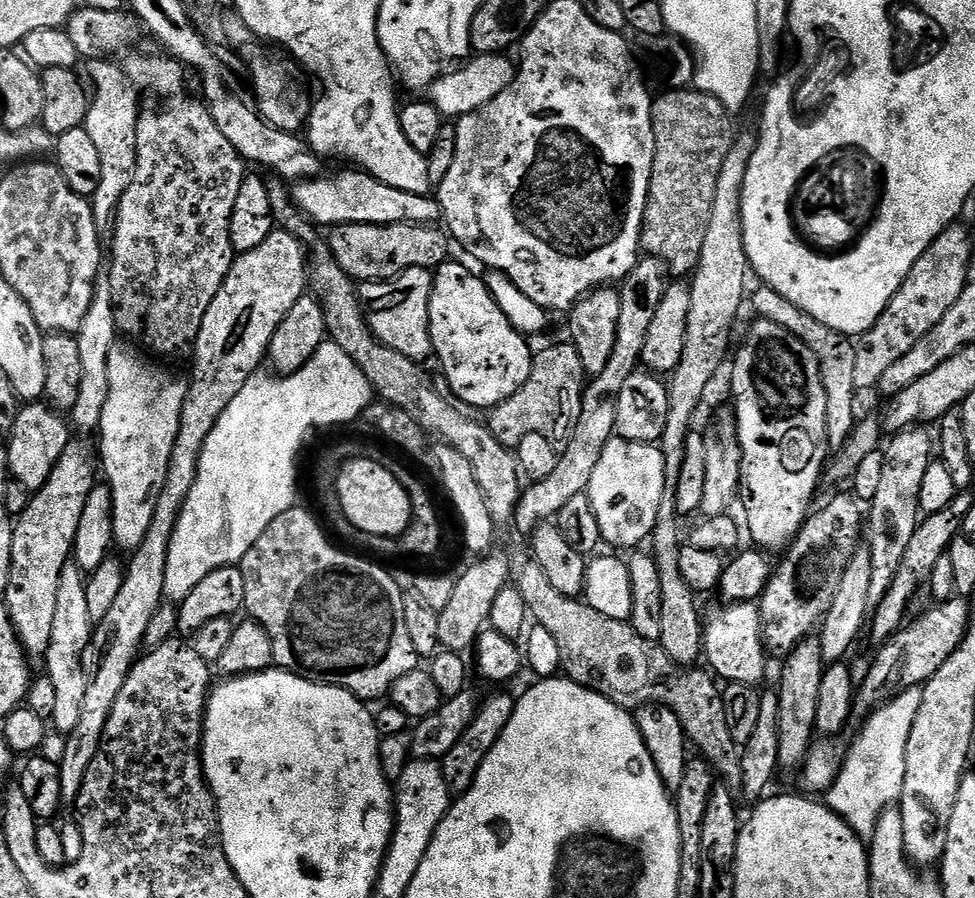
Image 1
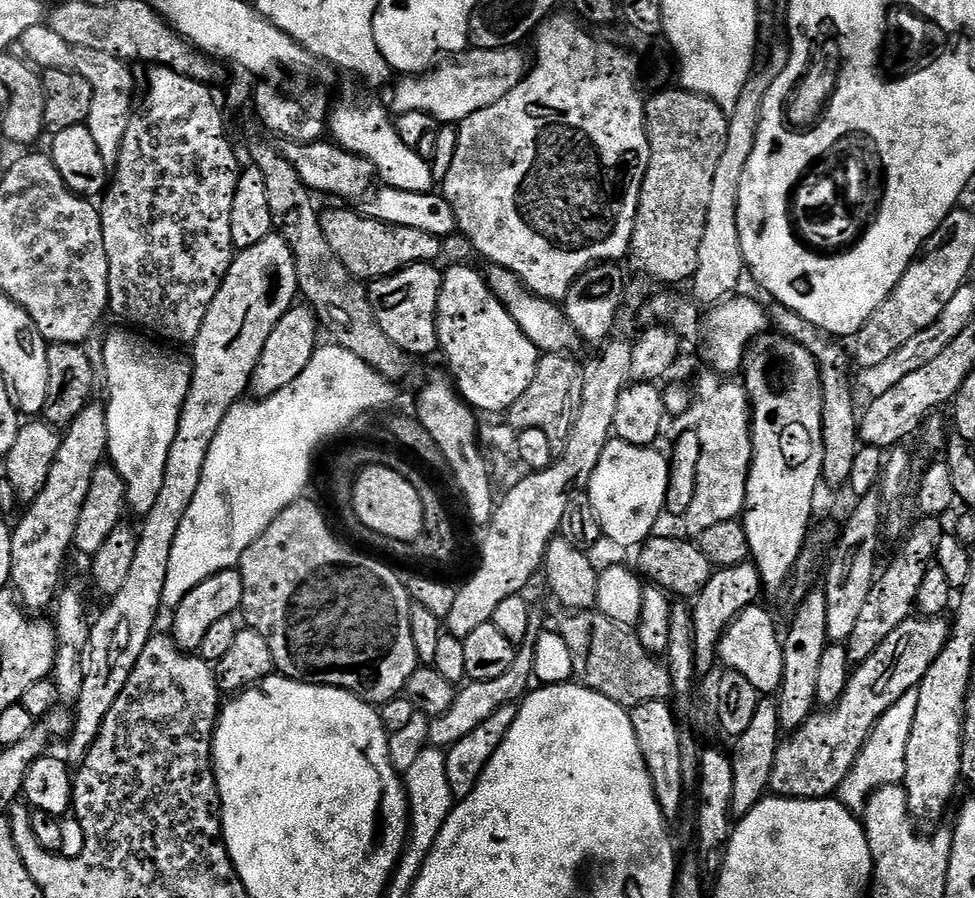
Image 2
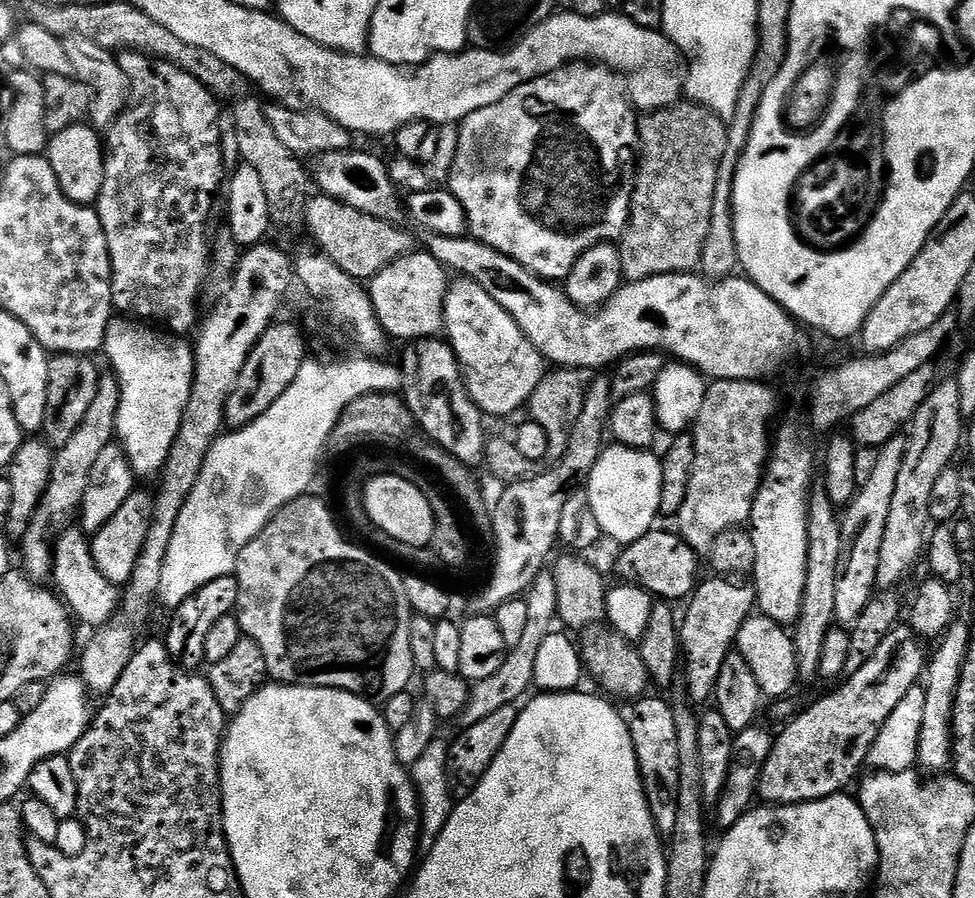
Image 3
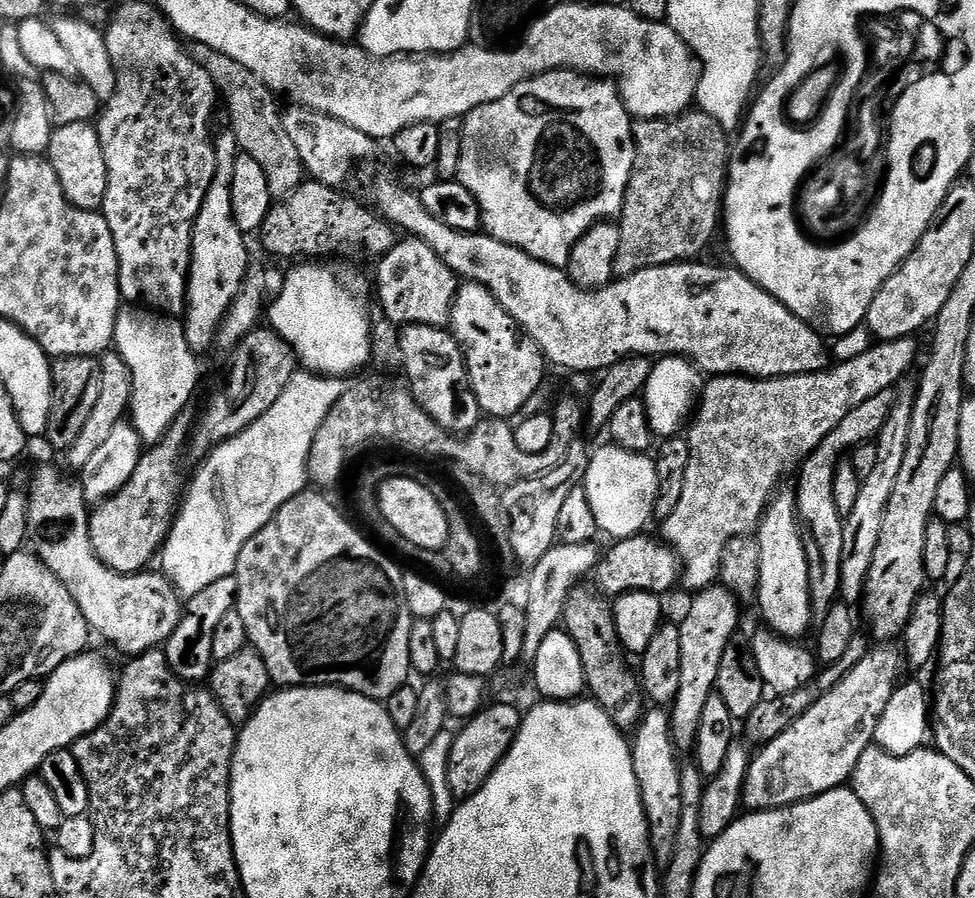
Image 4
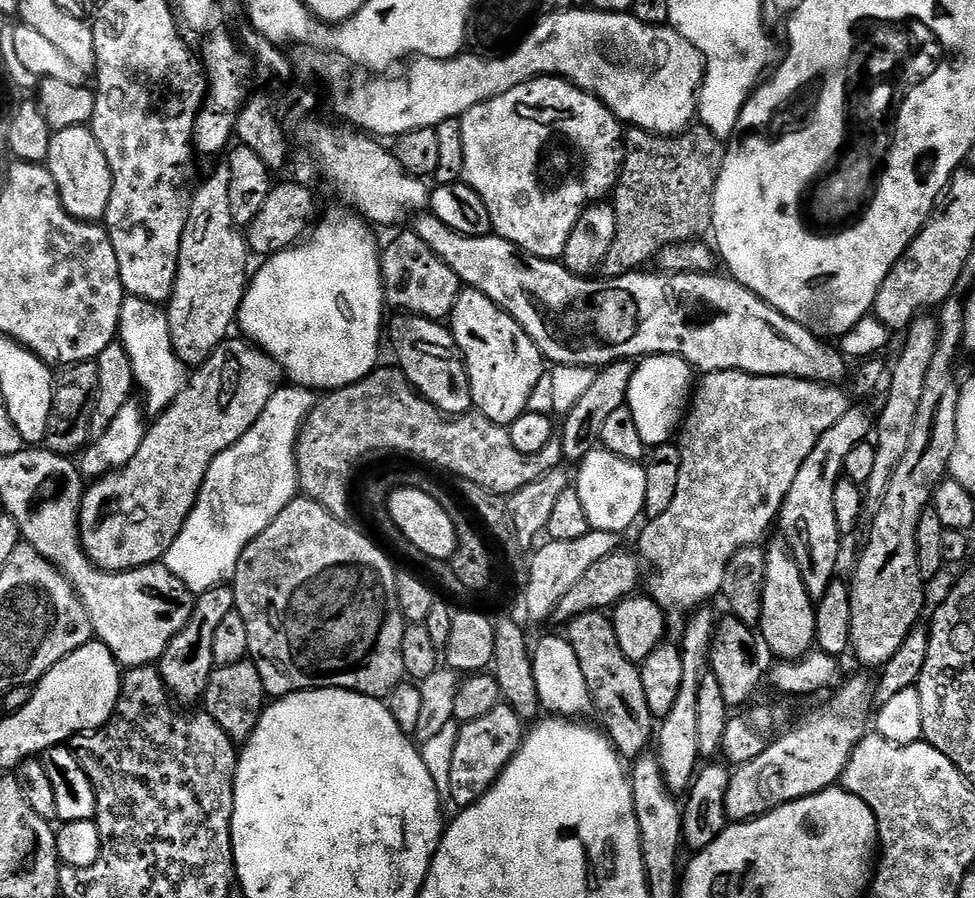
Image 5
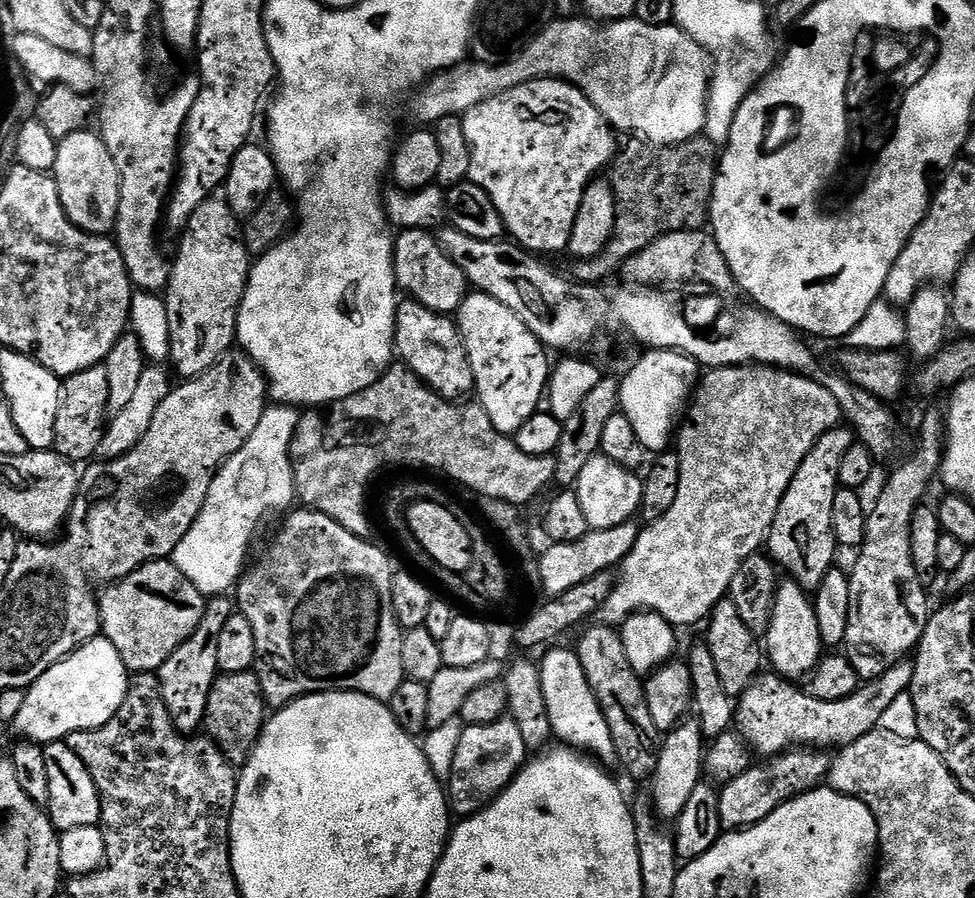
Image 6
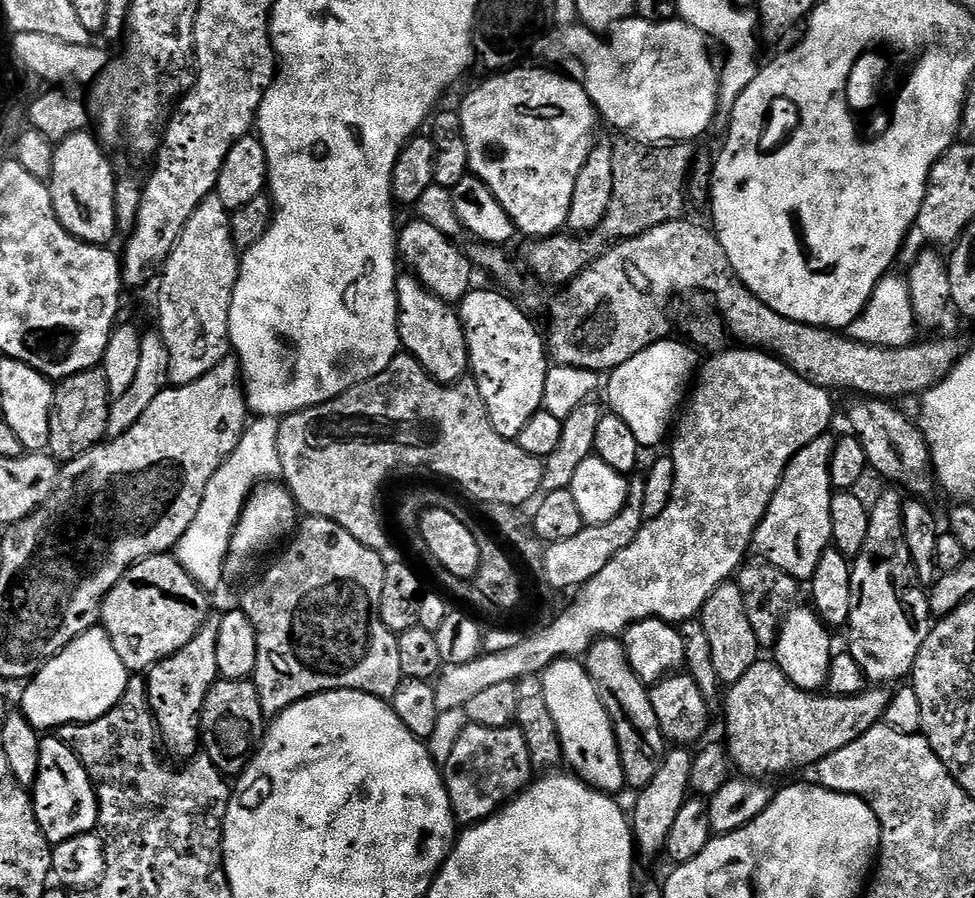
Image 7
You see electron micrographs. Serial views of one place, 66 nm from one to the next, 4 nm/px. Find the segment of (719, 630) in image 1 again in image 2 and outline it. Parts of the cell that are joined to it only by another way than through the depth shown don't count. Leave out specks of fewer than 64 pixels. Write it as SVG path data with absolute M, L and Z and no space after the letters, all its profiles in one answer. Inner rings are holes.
M753 606L742 610L720 640L718 660L725 669L742 674L750 686L761 694L776 694L782 682L782 666L784 665L784 646L781 637L776 636L776 620L761 606Z

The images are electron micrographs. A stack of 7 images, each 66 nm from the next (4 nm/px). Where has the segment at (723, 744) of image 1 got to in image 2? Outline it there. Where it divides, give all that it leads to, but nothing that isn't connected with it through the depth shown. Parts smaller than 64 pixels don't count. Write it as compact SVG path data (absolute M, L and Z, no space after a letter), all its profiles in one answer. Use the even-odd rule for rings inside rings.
M572 610L561 618L558 631L570 649L575 679L585 688L629 710L642 706L642 702L668 700L672 696L667 663L650 655L631 627L606 618L598 610Z

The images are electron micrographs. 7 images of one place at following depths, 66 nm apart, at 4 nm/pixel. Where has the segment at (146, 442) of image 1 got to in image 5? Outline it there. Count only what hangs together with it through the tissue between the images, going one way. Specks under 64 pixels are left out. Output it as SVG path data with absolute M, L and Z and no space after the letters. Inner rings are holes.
M125 295L118 340L130 358L139 391L144 391L143 403L146 405L147 415L152 418L159 416L186 387L186 366L176 356L174 342L170 338L167 311L159 304L151 304L142 298Z

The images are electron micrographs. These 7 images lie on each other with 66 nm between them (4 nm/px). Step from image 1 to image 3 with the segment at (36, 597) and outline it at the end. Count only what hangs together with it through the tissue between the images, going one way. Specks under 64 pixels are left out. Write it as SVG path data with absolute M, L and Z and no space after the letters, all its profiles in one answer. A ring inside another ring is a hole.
M101 375L96 397L94 402L90 402L90 408L86 410L82 424L74 430L74 434L64 446L55 449L50 482L43 496L40 497L40 505L36 507L36 513L32 515L32 521L22 541L22 547L24 547L22 572L30 580L44 582L42 580L47 581L51 577L52 548L50 545L54 540L52 528L59 529L65 523L63 520L71 512L73 515L79 509L82 498L86 494L86 486L90 486L90 470L94 470L94 462L98 454L102 454L102 450L106 450L106 446L113 443L116 435L116 411L119 401L120 383L116 381L115 375Z

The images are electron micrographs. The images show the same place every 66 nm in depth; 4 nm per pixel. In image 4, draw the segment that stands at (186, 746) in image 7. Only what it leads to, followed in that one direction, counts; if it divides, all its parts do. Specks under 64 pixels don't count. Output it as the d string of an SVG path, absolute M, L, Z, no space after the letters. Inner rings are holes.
M230 575L226 578L218 578L218 582L206 586L206 590L198 590L198 594L187 597L178 626L162 648L164 657L168 659L170 670L178 680L204 682L209 679L214 667L211 651L214 629L218 627L222 614L230 614L235 609L237 594L238 582L235 575Z

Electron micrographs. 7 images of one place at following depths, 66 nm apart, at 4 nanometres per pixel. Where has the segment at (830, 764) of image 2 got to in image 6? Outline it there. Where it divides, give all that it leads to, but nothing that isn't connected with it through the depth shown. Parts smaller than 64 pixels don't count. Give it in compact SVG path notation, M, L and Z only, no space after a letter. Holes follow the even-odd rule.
M805 747L793 748L778 756L769 756L763 762L753 763L744 773L719 789L718 814L721 825L728 830L739 830L762 822L770 813L778 810L780 804L821 787L828 775L829 763L827 751Z

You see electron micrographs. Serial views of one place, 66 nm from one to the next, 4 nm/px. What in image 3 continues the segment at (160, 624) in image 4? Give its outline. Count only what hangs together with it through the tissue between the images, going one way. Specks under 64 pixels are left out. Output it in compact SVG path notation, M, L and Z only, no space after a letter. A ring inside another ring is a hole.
M65 527L59 533L61 536L57 535L54 540L51 579L56 580L55 591L69 613L77 621L80 619L82 623L89 624L89 629L95 630L115 616L117 608L120 607L122 592L117 585L108 583L99 572L92 560L89 537L81 532L79 527L67 528Z

